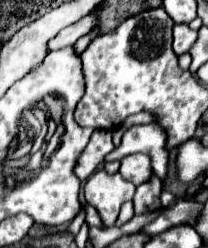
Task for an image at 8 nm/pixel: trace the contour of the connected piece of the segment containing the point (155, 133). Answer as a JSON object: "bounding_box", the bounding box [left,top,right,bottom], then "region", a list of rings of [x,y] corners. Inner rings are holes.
{"bounding_box":[105,124,169,182],"region":[[[145,124],[145,126],[127,128],[119,148],[115,148],[111,154],[107,154],[105,162],[121,160],[135,152],[143,152],[151,158],[153,170],[155,170],[157,178],[161,178],[161,182],[167,178],[167,170],[169,170],[167,132],[161,130],[161,126]]]}

